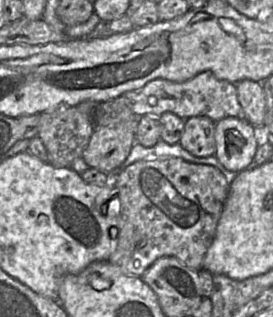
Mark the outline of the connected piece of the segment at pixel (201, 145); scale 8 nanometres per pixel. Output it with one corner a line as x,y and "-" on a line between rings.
195,116
185,120
179,144
196,157
215,155
215,124
206,116

